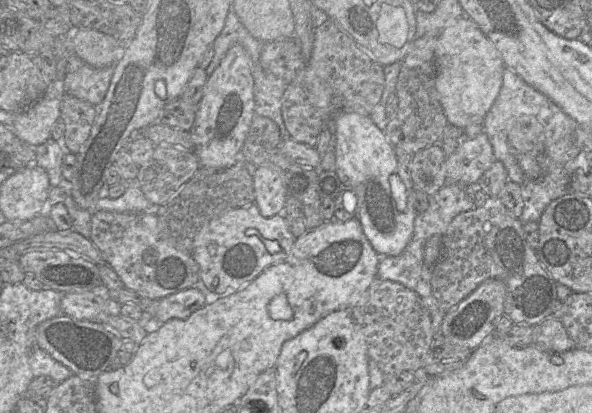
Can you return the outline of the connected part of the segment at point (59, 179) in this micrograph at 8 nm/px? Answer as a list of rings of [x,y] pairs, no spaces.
[[[50,138],[45,143],[33,147],[36,154],[35,165],[46,171],[51,187],[62,187],[70,194],[71,183],[62,176],[61,166],[64,151],[57,141]]]

